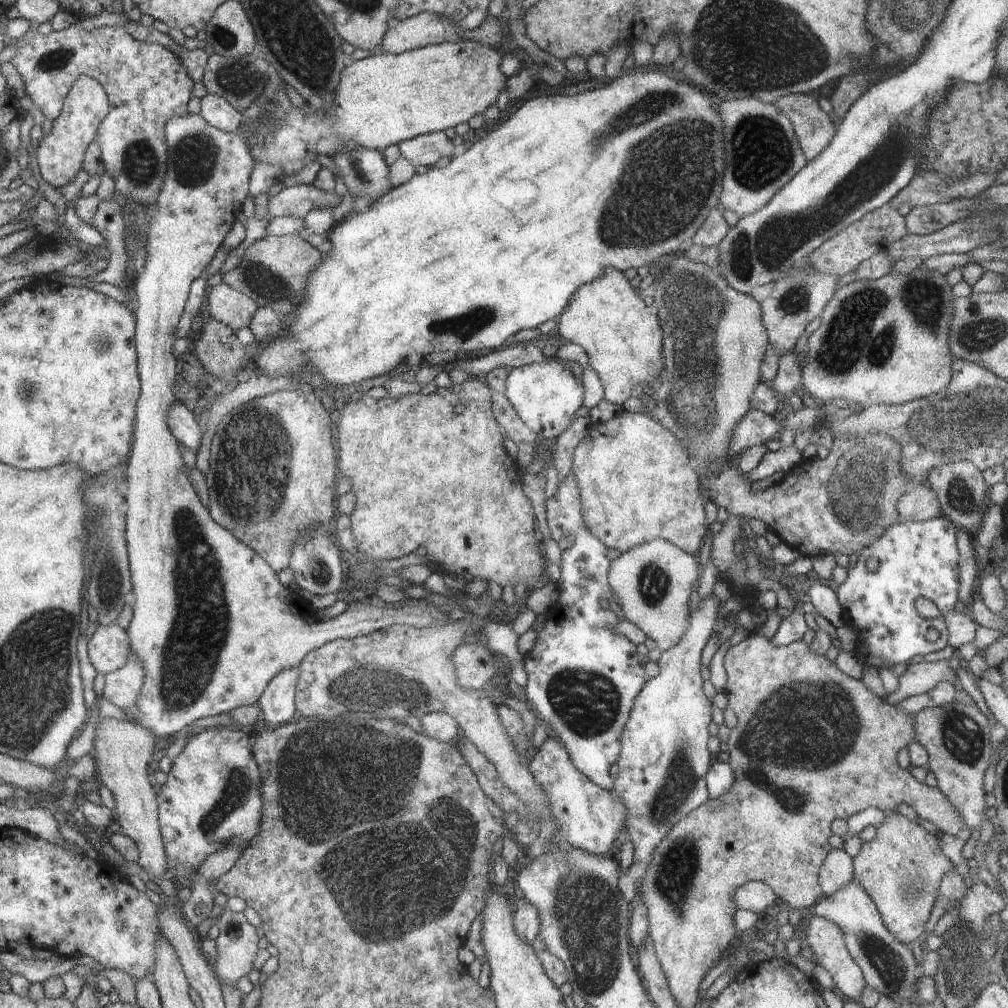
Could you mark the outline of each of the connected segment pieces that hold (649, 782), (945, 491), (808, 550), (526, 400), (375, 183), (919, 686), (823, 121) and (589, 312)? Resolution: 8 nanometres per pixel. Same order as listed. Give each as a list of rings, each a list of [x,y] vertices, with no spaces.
[[[714,593],[710,594],[706,598],[702,598],[700,600],[700,608],[698,610],[692,610],[689,613],[688,620],[688,628],[686,628],[686,632],[684,632],[684,636],[680,638],[680,642],[674,646],[674,648],[670,648],[670,650],[662,653],[662,657],[659,660],[660,665],[660,674],[651,680],[648,679],[644,684],[644,688],[642,688],[642,692],[640,695],[634,700],[632,711],[630,712],[630,718],[628,718],[628,722],[624,726],[621,738],[621,752],[619,756],[619,760],[616,764],[615,769],[617,769],[617,777],[614,779],[614,791],[616,795],[622,800],[622,804],[626,806],[626,812],[628,812],[626,816],[626,822],[628,822],[626,830],[625,830],[625,838],[632,840],[632,844],[634,845],[634,863],[630,866],[626,872],[621,872],[618,878],[618,888],[620,888],[620,892],[622,892],[622,898],[626,900],[630,906],[635,901],[637,887],[639,886],[640,879],[642,876],[646,874],[646,868],[648,868],[648,864],[650,864],[650,860],[652,860],[652,852],[654,852],[654,848],[660,844],[660,840],[674,828],[674,824],[678,824],[678,820],[682,820],[686,814],[690,814],[692,810],[696,810],[698,806],[702,806],[706,800],[710,797],[710,792],[708,792],[707,783],[706,783],[706,774],[710,769],[711,764],[714,762],[716,757],[711,755],[708,751],[708,739],[710,738],[710,732],[708,731],[708,727],[712,722],[712,712],[715,709],[714,704],[709,698],[706,696],[704,692],[704,680],[702,679],[700,670],[701,666],[701,656],[705,645],[711,638],[711,635],[714,633],[714,629],[716,628],[716,624],[718,623],[718,614],[719,608],[723,607],[722,602],[720,602],[720,597],[714,596]]]
[[[957,461],[956,464],[935,467],[929,476],[931,490],[939,499],[943,516],[948,518],[958,529],[965,530],[972,539],[980,529],[982,518],[988,504],[989,487],[974,464],[968,461]]]
[[[870,434],[858,440],[842,438],[835,440],[826,458],[813,457],[798,462],[792,470],[787,471],[782,479],[770,488],[756,492],[740,474],[740,470],[732,465],[715,474],[708,474],[702,480],[704,498],[718,507],[726,508],[730,516],[755,518],[774,531],[790,548],[808,556],[824,554],[860,554],[862,548],[872,544],[878,536],[882,536],[890,526],[902,520],[896,510],[900,496],[910,487],[904,472],[900,470],[900,446],[890,436]]]
[[[557,357],[547,359],[544,364],[528,364],[509,370],[505,393],[526,427],[548,440],[557,438],[569,428],[585,398],[584,384]]]
[[[348,146],[344,152],[338,152],[336,157],[332,156],[336,162],[337,173],[345,186],[348,194],[355,198],[353,210],[356,212],[366,212],[371,204],[376,204],[381,196],[388,194],[390,186],[389,166],[380,150],[369,150],[362,146]]]
[[[920,659],[913,661],[899,670],[898,691],[888,694],[886,700],[893,705],[899,704],[911,696],[927,694],[938,682],[950,682],[959,689],[958,674],[947,660],[934,663]]]
[[[794,94],[776,100],[773,106],[780,108],[792,122],[800,149],[808,161],[814,160],[828,148],[836,134],[837,125],[820,108],[818,100],[808,94]]]
[[[606,268],[604,274],[590,282],[582,284],[574,292],[573,298],[558,318],[559,328],[555,333],[561,335],[570,343],[580,346],[586,356],[588,356],[589,365],[596,371],[598,378],[604,387],[605,399],[608,402],[623,405],[634,392],[645,388],[651,388],[654,382],[660,378],[663,372],[663,328],[655,312],[648,307],[642,300],[642,293],[635,291],[629,284],[622,272],[614,268]]]

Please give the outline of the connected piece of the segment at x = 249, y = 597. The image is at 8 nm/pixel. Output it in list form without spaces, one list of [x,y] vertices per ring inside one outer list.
[[[188,113],[186,116],[174,116],[168,120],[166,126],[164,126],[164,134],[166,134],[166,148],[168,148],[168,170],[166,170],[166,176],[164,176],[164,184],[162,184],[162,190],[158,192],[158,200],[156,200],[156,216],[152,218],[152,226],[150,226],[150,232],[147,233],[146,244],[143,248],[143,257],[146,260],[144,267],[139,275],[136,276],[134,284],[130,288],[130,293],[135,301],[135,348],[137,349],[137,368],[138,378],[140,380],[140,396],[138,396],[138,402],[136,402],[136,418],[134,418],[132,444],[130,444],[130,453],[128,454],[126,461],[126,474],[127,484],[125,490],[125,500],[127,503],[126,520],[125,520],[125,536],[128,548],[129,568],[131,573],[131,584],[133,586],[132,594],[134,595],[134,608],[133,618],[128,628],[127,634],[130,640],[130,649],[134,650],[134,656],[138,658],[138,662],[142,664],[142,670],[144,670],[144,682],[142,682],[142,690],[138,694],[137,707],[135,708],[138,716],[136,716],[136,723],[139,726],[144,726],[148,730],[152,730],[156,734],[157,740],[160,742],[163,738],[169,737],[176,732],[180,732],[184,728],[187,729],[193,722],[200,720],[200,718],[208,718],[212,716],[224,715],[227,712],[232,712],[236,708],[242,706],[254,706],[259,704],[259,700],[264,694],[264,690],[270,684],[270,680],[278,674],[278,672],[284,672],[286,668],[296,668],[299,666],[308,652],[321,648],[324,644],[333,642],[340,638],[357,638],[358,636],[366,636],[372,632],[389,628],[396,625],[407,625],[414,628],[423,627],[437,627],[444,624],[450,624],[450,622],[456,622],[460,616],[454,609],[442,609],[436,608],[430,600],[424,599],[420,602],[409,601],[400,608],[380,608],[380,606],[369,605],[367,601],[362,604],[354,604],[349,606],[349,609],[340,616],[332,619],[322,619],[313,610],[308,602],[306,602],[299,594],[290,588],[286,588],[278,580],[278,576],[274,573],[274,570],[256,554],[252,548],[239,542],[228,532],[219,526],[212,520],[211,514],[208,513],[207,508],[201,504],[188,476],[186,475],[186,467],[182,453],[179,451],[179,444],[174,439],[174,436],[170,433],[168,426],[166,425],[166,414],[168,414],[168,408],[176,402],[174,382],[176,377],[176,354],[173,352],[173,345],[175,344],[175,331],[180,316],[184,311],[191,285],[194,280],[197,280],[202,272],[210,265],[210,262],[214,259],[216,252],[223,246],[224,238],[226,234],[231,230],[233,223],[236,222],[238,211],[242,209],[242,204],[249,196],[249,181],[253,167],[255,165],[254,160],[249,152],[249,147],[245,143],[245,140],[239,135],[239,133],[226,133],[222,130],[216,129],[208,122],[202,119],[202,116]]]

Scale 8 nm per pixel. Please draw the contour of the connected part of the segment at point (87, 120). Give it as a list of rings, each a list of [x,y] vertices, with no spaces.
[[[80,76],[63,101],[62,111],[52,119],[52,130],[42,138],[38,147],[37,162],[40,174],[47,184],[60,189],[65,183],[75,180],[81,170],[82,158],[109,111],[109,99],[102,86],[90,76]]]

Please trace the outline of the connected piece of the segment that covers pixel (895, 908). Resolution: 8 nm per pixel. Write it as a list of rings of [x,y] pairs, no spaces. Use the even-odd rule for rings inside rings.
[[[895,810],[886,811],[886,820],[878,826],[877,830],[876,838],[871,842],[863,843],[860,853],[853,858],[853,880],[866,892],[867,896],[870,896],[886,929],[902,944],[910,945],[924,934],[926,923],[939,894],[942,878],[952,872],[954,865],[942,853],[939,835],[933,836],[918,823],[910,822],[906,816]],[[906,882],[914,882],[916,886],[906,888]]]

